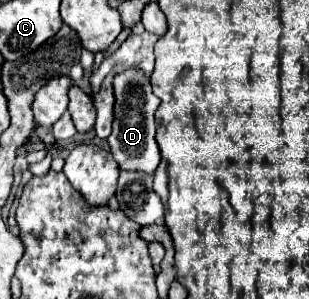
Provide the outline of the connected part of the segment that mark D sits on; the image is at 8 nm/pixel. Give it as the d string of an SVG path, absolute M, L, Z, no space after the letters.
M128 67L122 73L118 73L112 85L116 101L114 101L112 133L106 139L110 145L110 153L122 171L142 171L150 175L160 163L160 151L154 139L156 133L154 111L158 109L160 99L152 93L148 77L138 67Z

